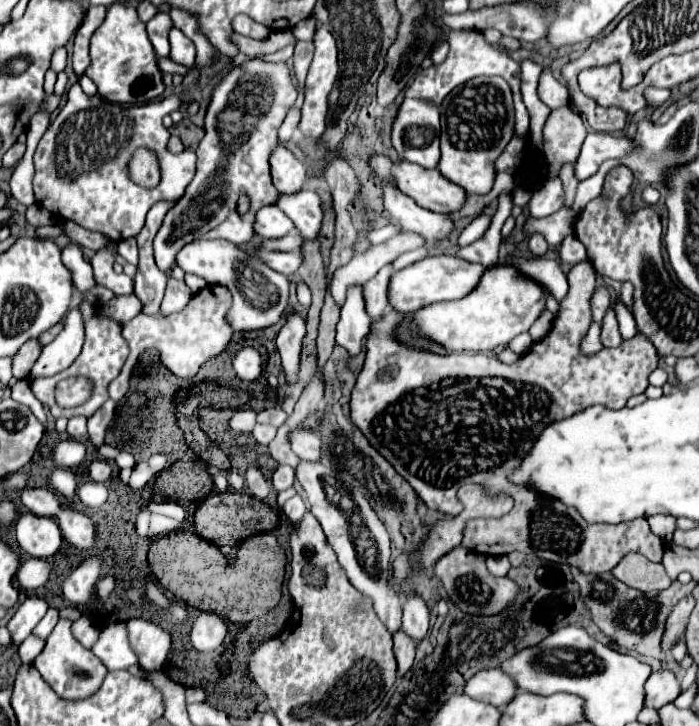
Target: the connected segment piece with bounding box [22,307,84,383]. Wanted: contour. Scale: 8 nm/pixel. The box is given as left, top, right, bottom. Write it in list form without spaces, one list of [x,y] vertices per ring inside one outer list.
[[[80,307],[70,309],[62,323],[64,329],[60,331],[60,335],[42,349],[42,355],[34,363],[30,375],[22,381],[32,383],[38,377],[52,377],[54,373],[64,371],[76,359],[84,343],[84,321]]]

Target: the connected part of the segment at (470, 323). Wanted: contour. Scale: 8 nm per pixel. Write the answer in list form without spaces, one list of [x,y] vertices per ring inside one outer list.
[[[498,265],[494,269],[486,269],[478,287],[470,295],[466,295],[464,299],[448,301],[448,303],[432,303],[432,305],[426,305],[420,311],[416,311],[412,329],[418,335],[424,335],[428,339],[442,343],[448,353],[490,351],[498,345],[508,345],[516,335],[526,333],[534,325],[534,321],[542,315],[542,311],[546,309],[546,299],[548,299],[548,293],[544,291],[544,287],[540,283],[536,283],[530,277],[524,277],[516,267]]]

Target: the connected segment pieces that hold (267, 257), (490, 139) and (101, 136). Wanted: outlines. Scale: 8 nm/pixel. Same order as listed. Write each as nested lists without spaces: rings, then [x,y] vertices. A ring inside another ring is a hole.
[[[260,251],[258,259],[262,263],[266,263],[270,269],[274,269],[274,271],[286,275],[286,277],[292,275],[298,269],[298,265],[302,263],[300,253],[294,253],[294,251],[290,251],[290,253],[282,253],[282,251]]]
[[[474,77],[458,85],[440,103],[442,121],[442,159],[440,173],[468,193],[490,193],[496,177],[496,159],[514,137],[514,103],[512,91],[502,77]]]
[[[74,83],[68,91],[68,103],[58,113],[58,117],[52,121],[52,125],[46,129],[34,153],[36,173],[34,173],[32,183],[34,183],[36,203],[46,207],[56,217],[60,215],[60,219],[64,221],[74,221],[84,229],[104,233],[114,243],[120,243],[120,239],[136,237],[140,229],[144,227],[144,219],[150,207],[158,201],[178,201],[194,177],[196,153],[180,153],[180,155],[168,153],[166,143],[170,139],[170,131],[166,131],[162,123],[166,115],[170,115],[174,109],[182,109],[188,103],[190,99],[186,97],[186,93],[180,93],[180,95],[170,95],[166,99],[152,101],[146,105],[116,105],[116,103],[102,101],[98,95],[94,97],[86,95],[82,87]],[[140,147],[146,147],[158,157],[162,179],[156,187],[142,187],[130,179],[128,163],[134,151]]]

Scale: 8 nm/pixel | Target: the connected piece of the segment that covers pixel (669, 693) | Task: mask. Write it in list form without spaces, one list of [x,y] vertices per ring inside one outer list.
[[[660,669],[652,673],[650,679],[646,681],[646,707],[660,709],[666,703],[672,703],[680,693],[682,689],[676,673],[668,669]]]

